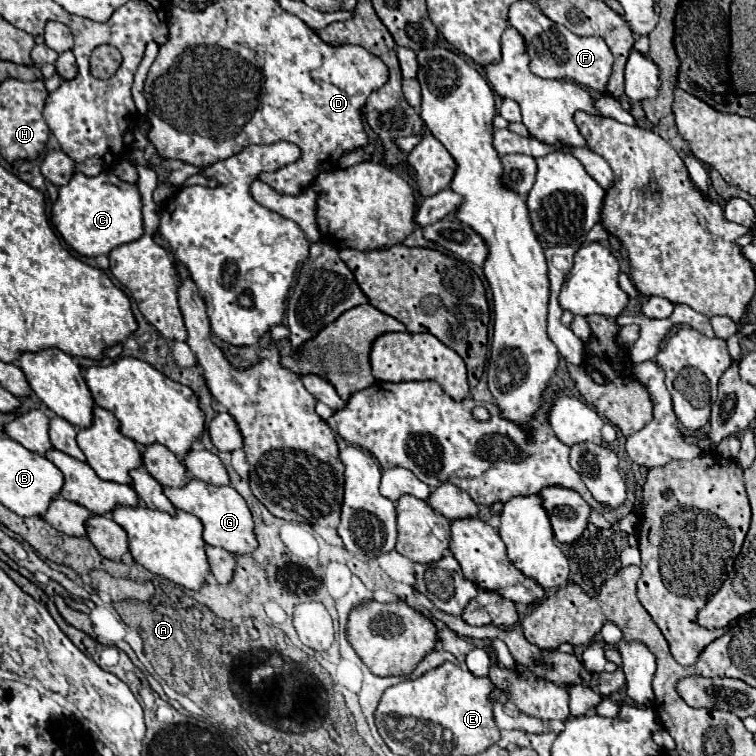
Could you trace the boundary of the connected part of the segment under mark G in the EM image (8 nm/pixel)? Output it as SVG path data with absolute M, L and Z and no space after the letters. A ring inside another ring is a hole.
M189 479L187 485L173 489L173 487L163 487L165 497L181 511L187 511L195 517L201 519L203 523L203 541L213 547L221 547L233 555L243 555L243 553L253 553L257 547L257 539L253 533L253 517L251 511L245 503L245 499L231 489L229 485L225 487L215 487L207 485L199 479Z

